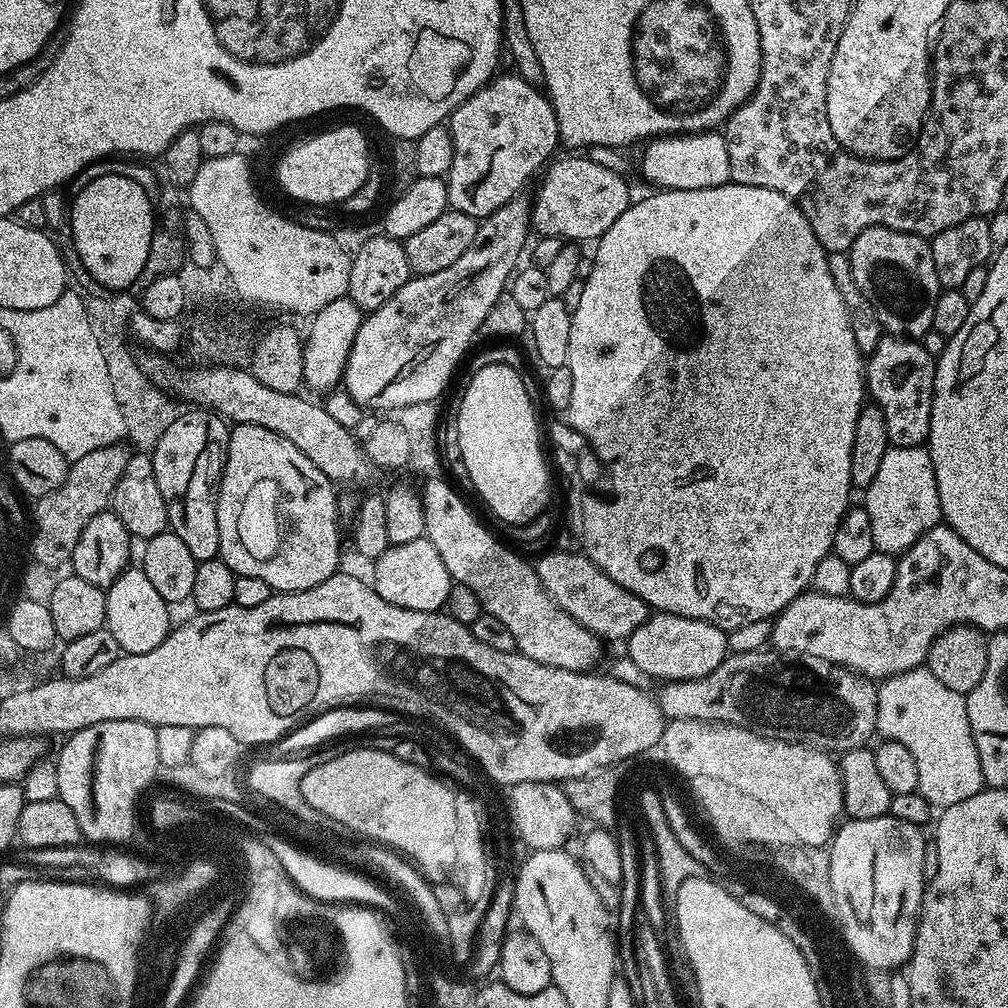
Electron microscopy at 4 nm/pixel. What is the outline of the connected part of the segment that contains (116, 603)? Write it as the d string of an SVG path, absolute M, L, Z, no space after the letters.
M129 566L125 568L116 581L106 589L105 625L110 634L114 634L114 642L118 642L121 653L146 654L161 644L174 627L170 613L170 605L164 601L162 594L154 590L150 578L146 578L143 567Z

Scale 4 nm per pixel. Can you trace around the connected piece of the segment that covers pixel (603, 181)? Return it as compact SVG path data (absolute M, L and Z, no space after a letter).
M568 154L565 160L553 159L543 173L544 181L530 204L530 224L537 233L559 236L565 242L599 241L600 235L627 210L628 184L612 168L587 160L584 154Z

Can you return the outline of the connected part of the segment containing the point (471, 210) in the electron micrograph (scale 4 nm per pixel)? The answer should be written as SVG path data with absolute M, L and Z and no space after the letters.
M515 74L493 76L473 96L466 98L466 102L453 110L446 126L454 138L454 162L446 177L448 207L453 212L477 218L494 214L494 210L506 202L517 199L523 193L520 191L524 183L553 159L552 151L560 144L560 122L554 114L551 100L537 85Z

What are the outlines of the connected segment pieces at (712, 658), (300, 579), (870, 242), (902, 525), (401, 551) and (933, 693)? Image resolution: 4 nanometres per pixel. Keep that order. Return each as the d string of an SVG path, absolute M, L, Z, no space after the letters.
M656 612L649 615L648 620L642 622L642 626L638 626L638 630L634 630L634 634L628 636L626 647L628 647L628 656L632 659L633 666L638 671L653 676L656 682L702 678L710 674L710 670L717 668L723 662L724 657L729 655L728 632L725 629L705 620L675 616L669 612Z
M235 425L228 433L228 457L224 463L224 473L220 479L220 493L216 503L220 539L219 559L224 560L226 566L230 566L230 570L237 576L262 578L262 582L266 582L266 586L270 586L276 592L301 592L318 586L318 582L326 582L326 578L336 575L341 567L340 516L336 513L336 492L338 492L337 485L333 484L330 478L326 478L326 474L322 474L322 470L318 470L318 466L314 466L314 462L310 462L310 458L306 458L306 454L302 454L298 446L294 446L294 442L286 442L286 438L274 434L274 430L266 430L266 426Z
M874 226L862 230L847 253L854 282L870 298L885 333L922 338L932 331L934 302L938 302L942 289L938 270L934 270L932 246L925 237Z
M888 447L878 475L863 493L862 506L870 514L870 526L874 530L876 551L903 554L922 534L941 523L938 482L934 478L934 466L927 447Z
M426 538L418 542L389 546L386 554L378 557L371 568L372 587L379 596L386 598L386 602L394 606L402 606L406 610L439 612L447 605L454 581L446 570L446 562L442 562L442 554L438 554L438 550L434 550L434 546Z
M926 666L911 668L897 676L890 676L876 689L878 698L878 714L876 715L876 732L884 740L902 742L910 754L914 754L914 762L918 762L918 791L932 803L933 809L943 810L958 802L966 802L966 798L974 798L974 794L983 792L986 785L982 766L978 758L978 750L974 746L974 738L970 730L970 718L966 714L966 699L961 693L950 690L950 686L942 686L938 678Z

